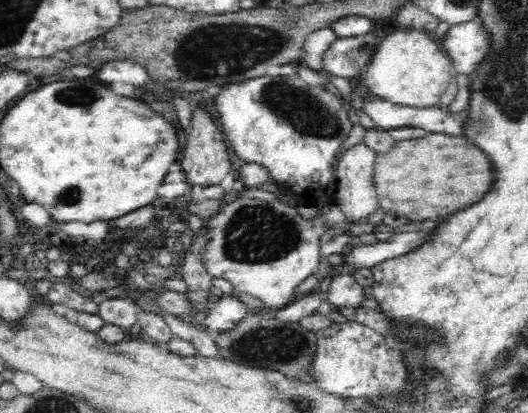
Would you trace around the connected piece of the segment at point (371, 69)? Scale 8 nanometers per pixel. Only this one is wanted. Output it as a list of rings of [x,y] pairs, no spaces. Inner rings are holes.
[[[398,29],[377,43],[369,65],[365,69],[366,85],[374,96],[396,105],[426,109],[438,107],[440,97],[449,86],[453,74],[450,55],[444,55],[440,45],[424,31]]]

